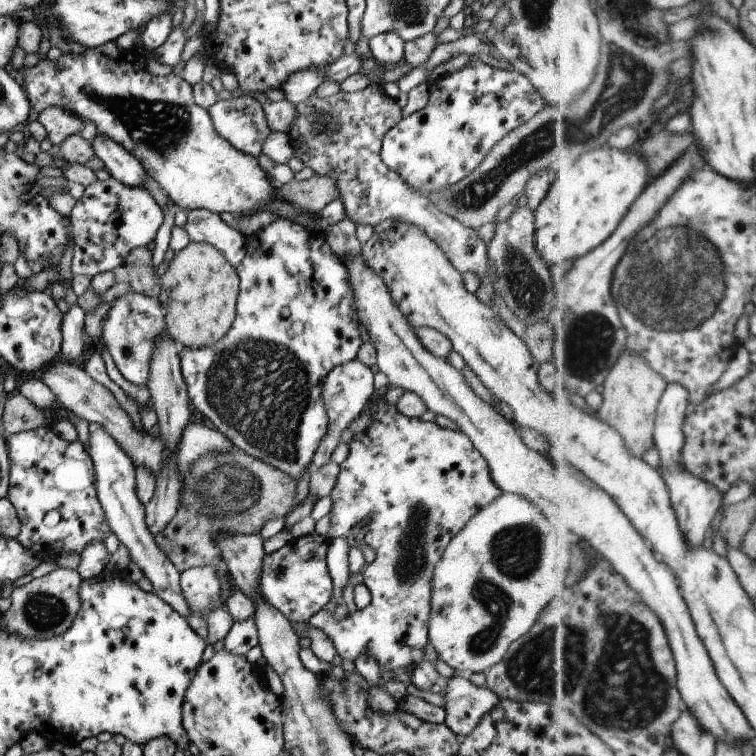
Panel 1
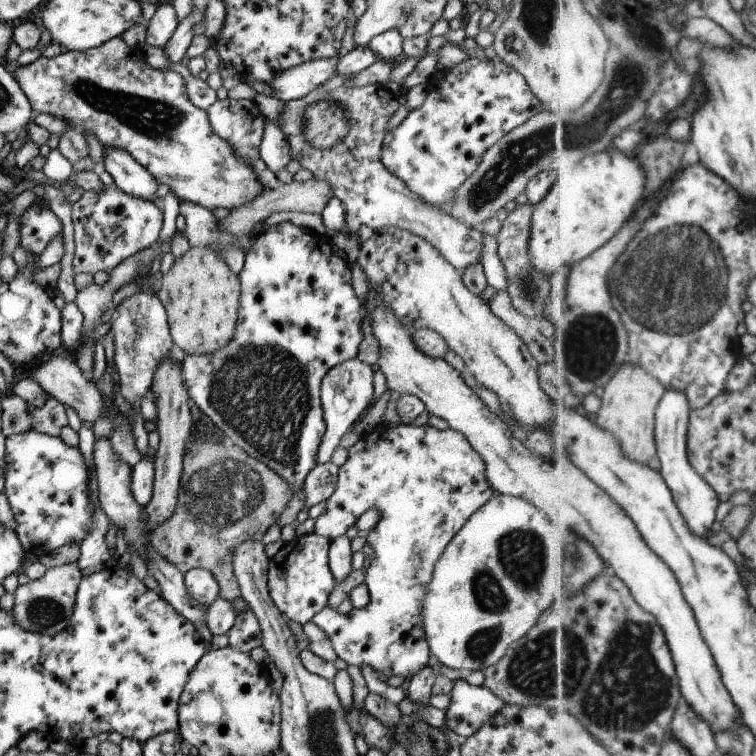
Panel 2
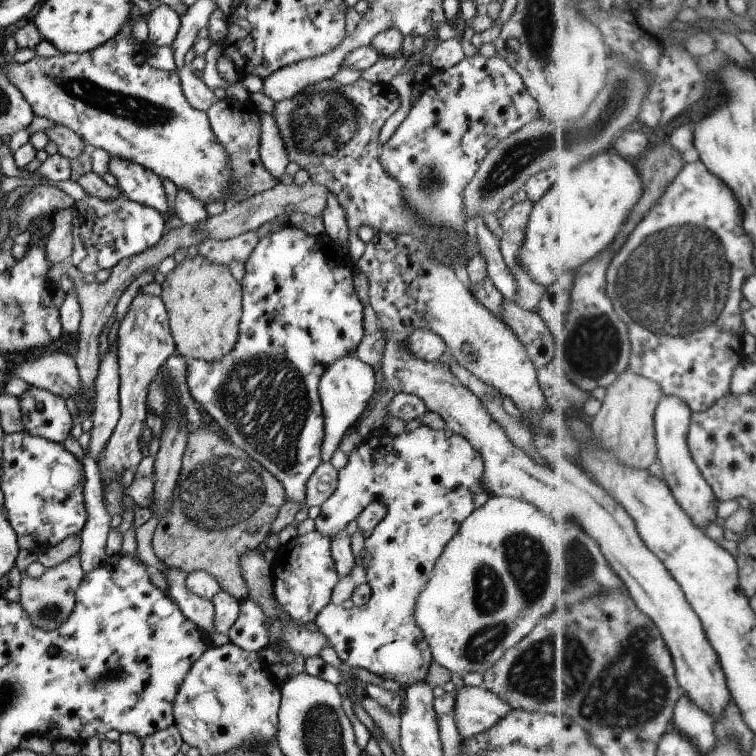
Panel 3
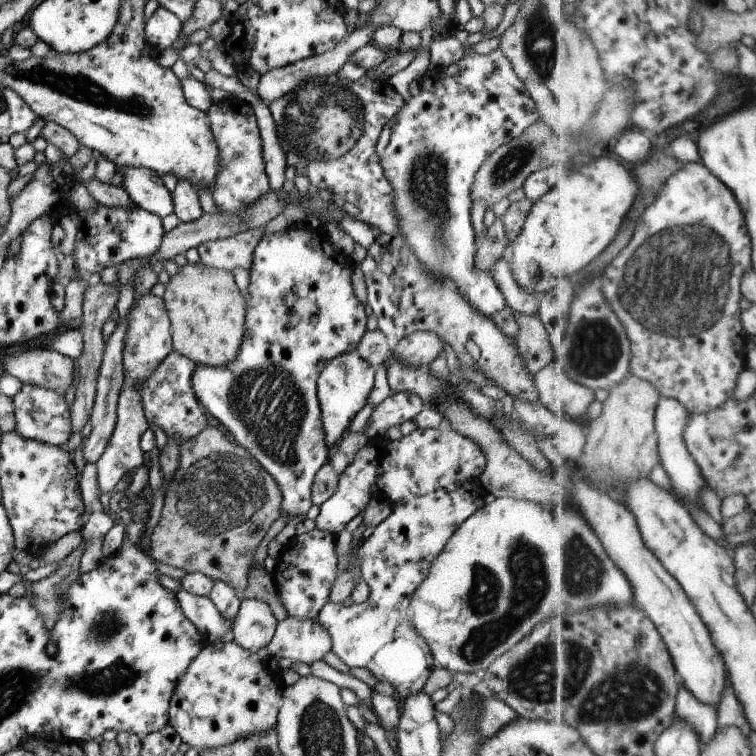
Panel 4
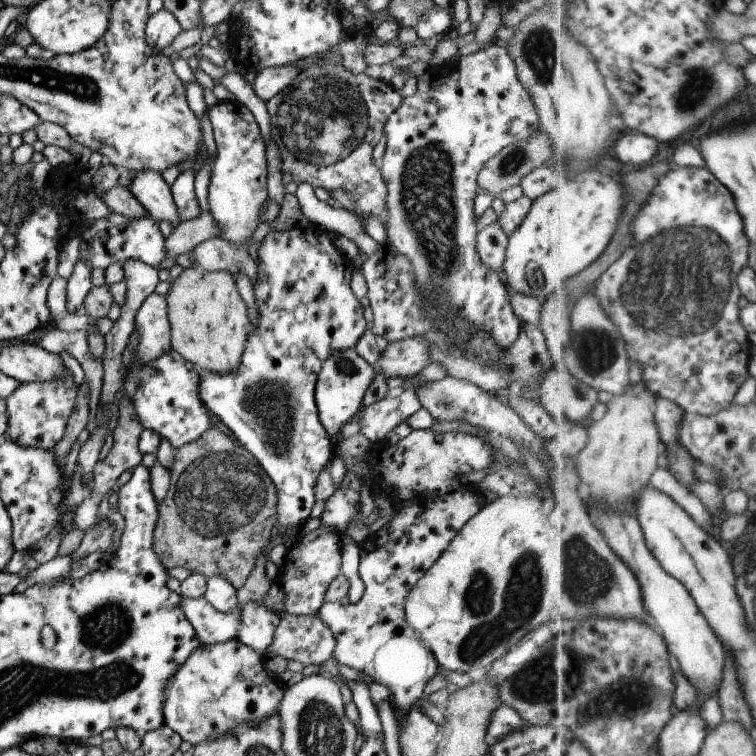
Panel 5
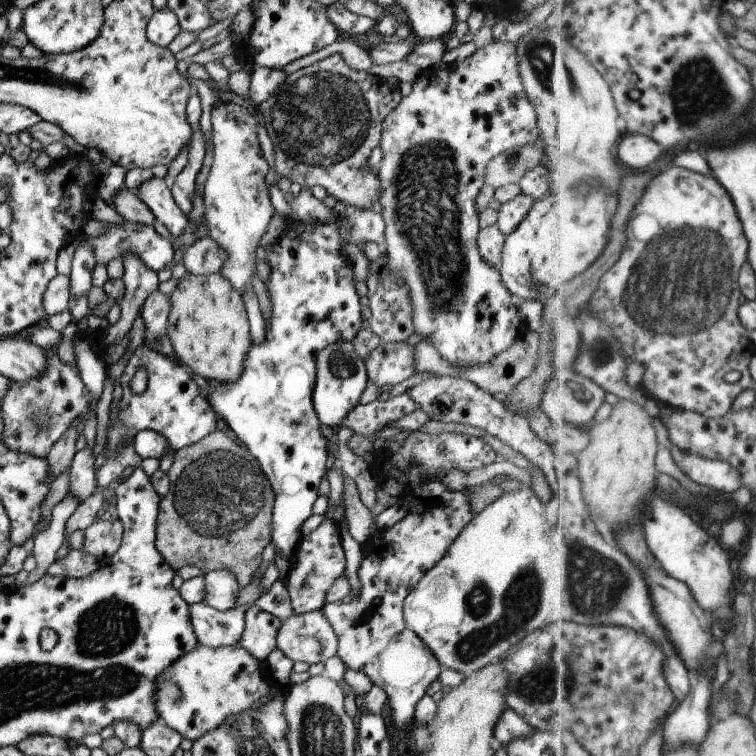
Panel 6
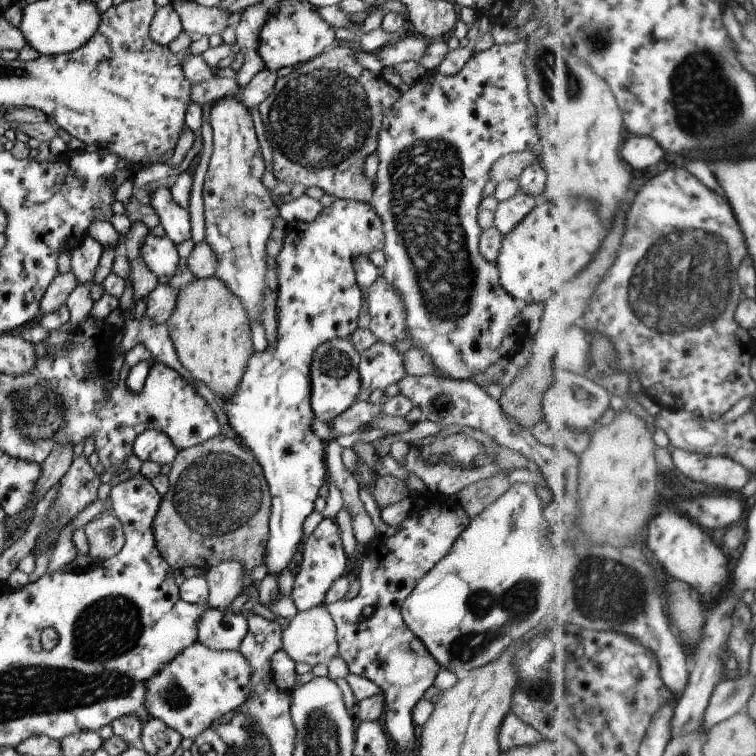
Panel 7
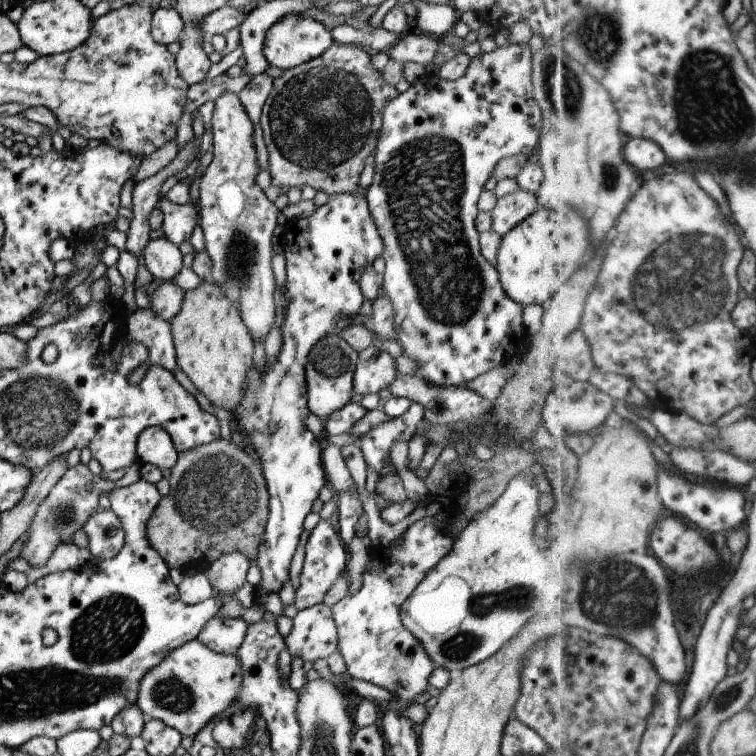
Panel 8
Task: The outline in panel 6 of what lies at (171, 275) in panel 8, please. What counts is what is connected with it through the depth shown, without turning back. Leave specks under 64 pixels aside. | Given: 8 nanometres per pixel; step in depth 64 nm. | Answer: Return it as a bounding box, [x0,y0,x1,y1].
[84,221,176,273]

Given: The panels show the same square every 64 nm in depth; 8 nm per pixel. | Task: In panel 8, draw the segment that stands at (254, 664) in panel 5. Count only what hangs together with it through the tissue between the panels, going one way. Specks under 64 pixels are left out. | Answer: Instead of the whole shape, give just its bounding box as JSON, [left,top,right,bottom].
[136,604,338,737]

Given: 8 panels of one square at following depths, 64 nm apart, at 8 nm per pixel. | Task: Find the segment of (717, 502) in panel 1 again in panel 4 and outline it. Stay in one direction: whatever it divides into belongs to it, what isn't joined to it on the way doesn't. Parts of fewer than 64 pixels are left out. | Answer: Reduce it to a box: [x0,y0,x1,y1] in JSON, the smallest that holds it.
[657,397,708,506]

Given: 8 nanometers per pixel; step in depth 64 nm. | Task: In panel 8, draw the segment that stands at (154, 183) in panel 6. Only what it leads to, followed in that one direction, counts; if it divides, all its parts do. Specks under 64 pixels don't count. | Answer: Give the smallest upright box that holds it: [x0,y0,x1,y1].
[159,198,199,246]

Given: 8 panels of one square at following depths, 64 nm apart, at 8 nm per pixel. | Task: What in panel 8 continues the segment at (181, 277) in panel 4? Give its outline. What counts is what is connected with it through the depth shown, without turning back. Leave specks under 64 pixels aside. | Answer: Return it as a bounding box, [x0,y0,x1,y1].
[170,280,254,412]

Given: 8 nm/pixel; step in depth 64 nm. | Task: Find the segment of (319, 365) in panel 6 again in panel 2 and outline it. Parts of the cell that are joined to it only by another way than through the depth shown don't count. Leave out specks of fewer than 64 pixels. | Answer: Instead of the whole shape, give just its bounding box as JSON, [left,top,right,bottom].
[316,358,374,463]

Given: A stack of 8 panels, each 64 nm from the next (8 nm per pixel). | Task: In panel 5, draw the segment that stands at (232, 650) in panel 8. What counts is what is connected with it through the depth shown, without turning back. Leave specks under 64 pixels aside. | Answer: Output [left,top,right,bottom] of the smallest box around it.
[181,597,241,645]

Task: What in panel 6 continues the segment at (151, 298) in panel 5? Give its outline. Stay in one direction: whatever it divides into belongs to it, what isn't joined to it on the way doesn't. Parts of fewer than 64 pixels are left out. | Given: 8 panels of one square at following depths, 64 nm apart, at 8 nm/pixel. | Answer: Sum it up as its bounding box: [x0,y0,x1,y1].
[140,289,172,348]

